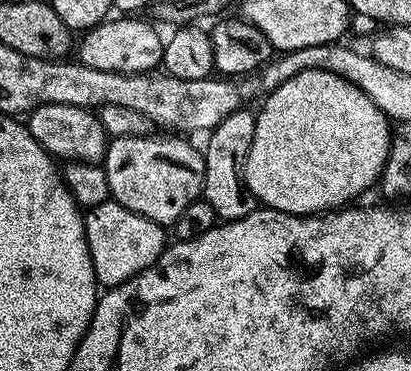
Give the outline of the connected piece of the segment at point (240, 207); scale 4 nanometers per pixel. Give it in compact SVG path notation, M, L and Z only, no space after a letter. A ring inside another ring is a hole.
M234 110L209 132L210 139L204 146L204 181L201 198L218 214L219 220L229 221L248 217L256 209L254 194L246 188L246 158L252 149L252 137L256 133L256 115L253 110Z

